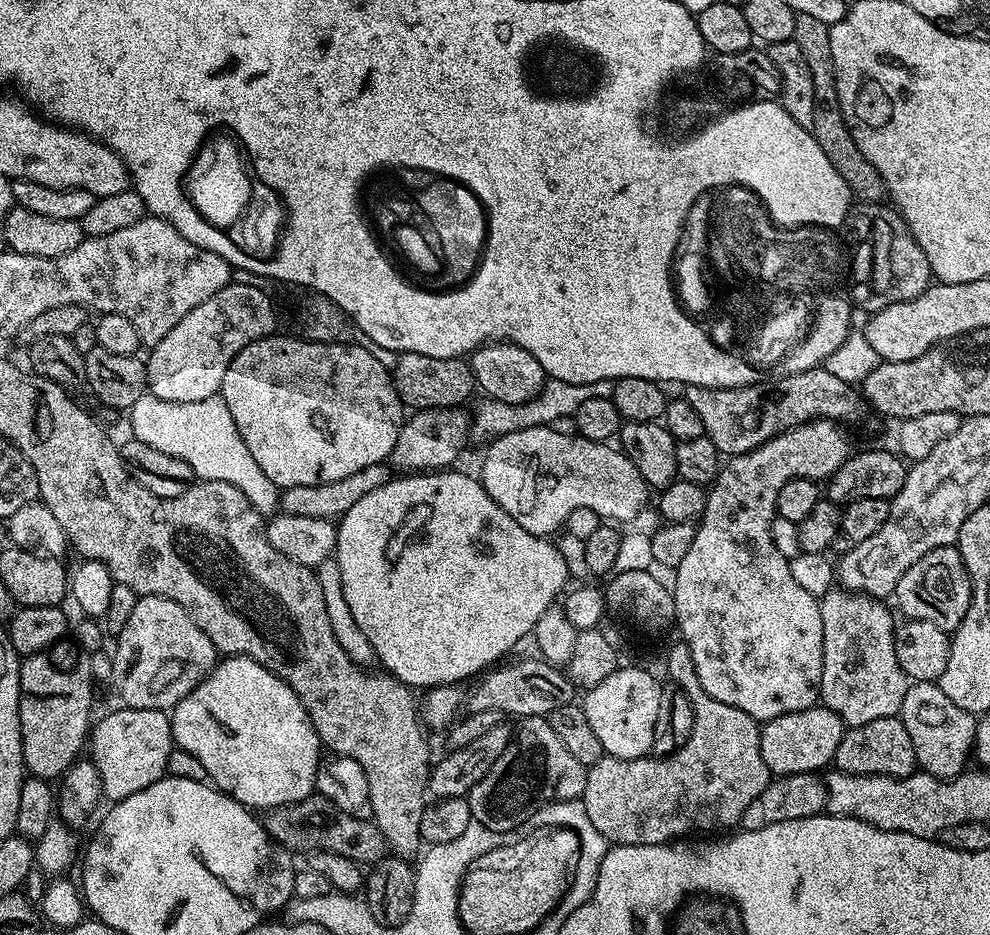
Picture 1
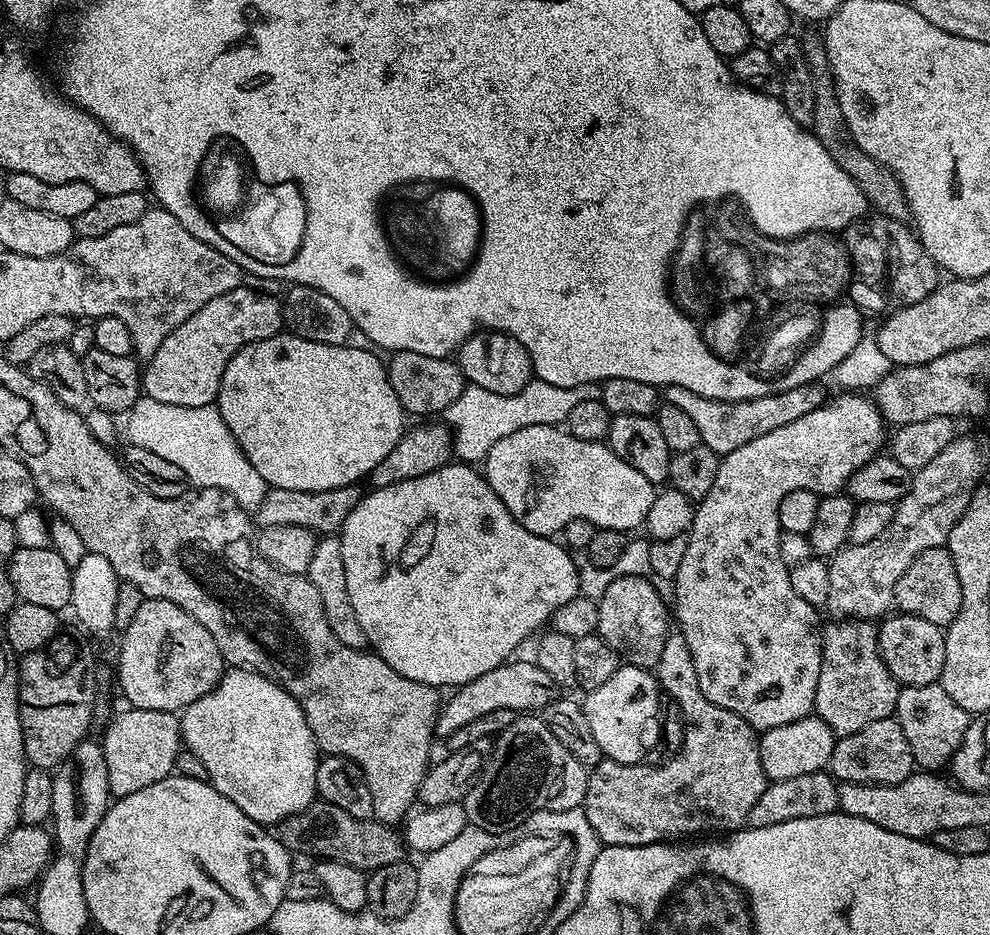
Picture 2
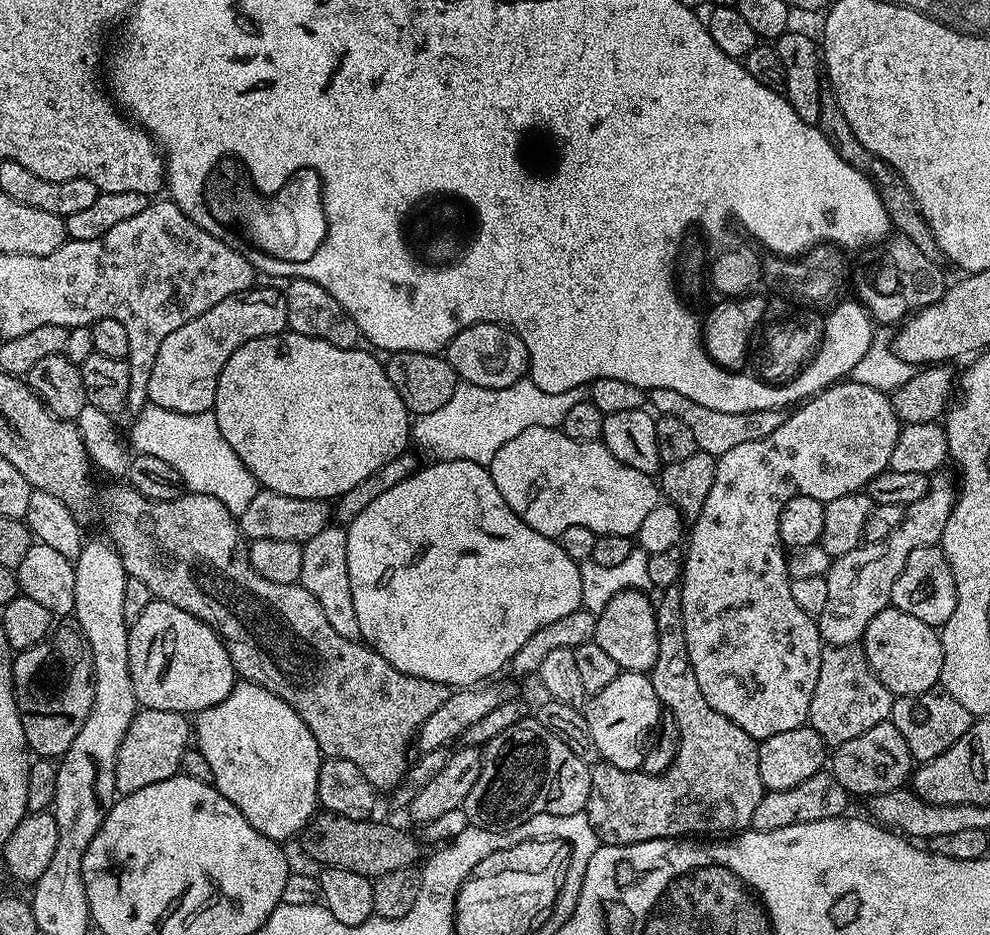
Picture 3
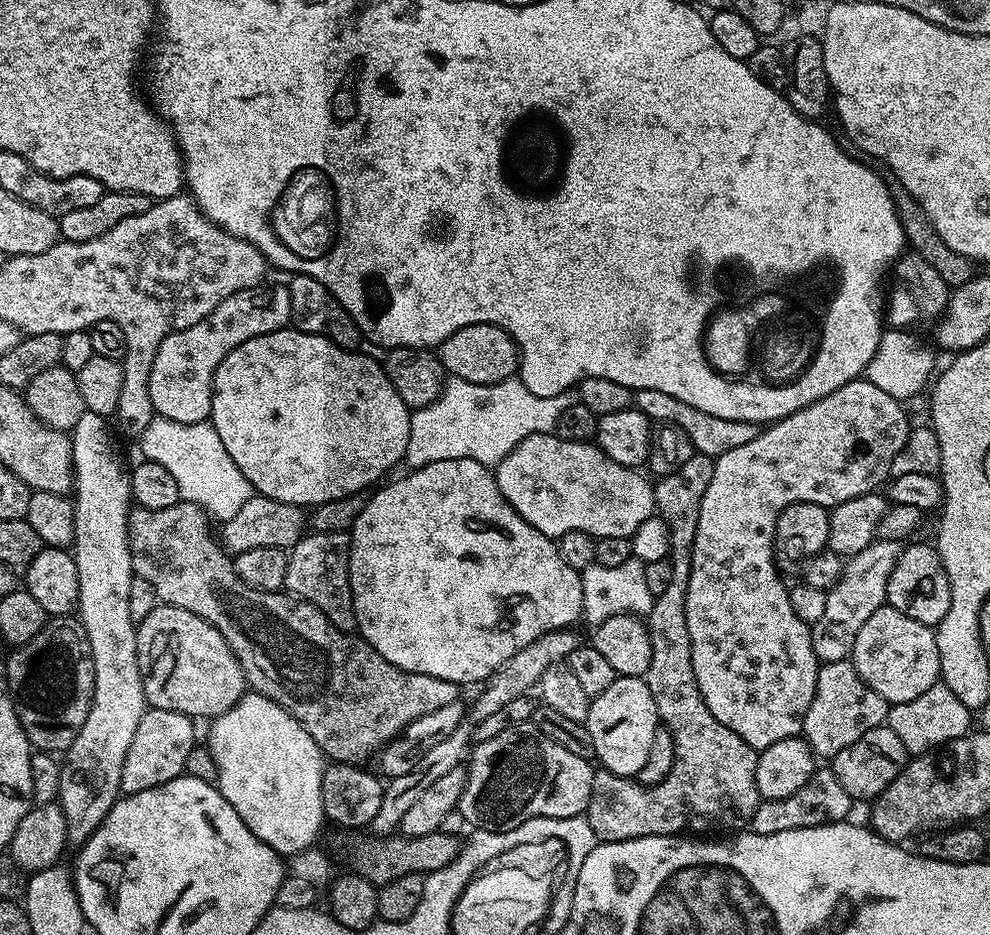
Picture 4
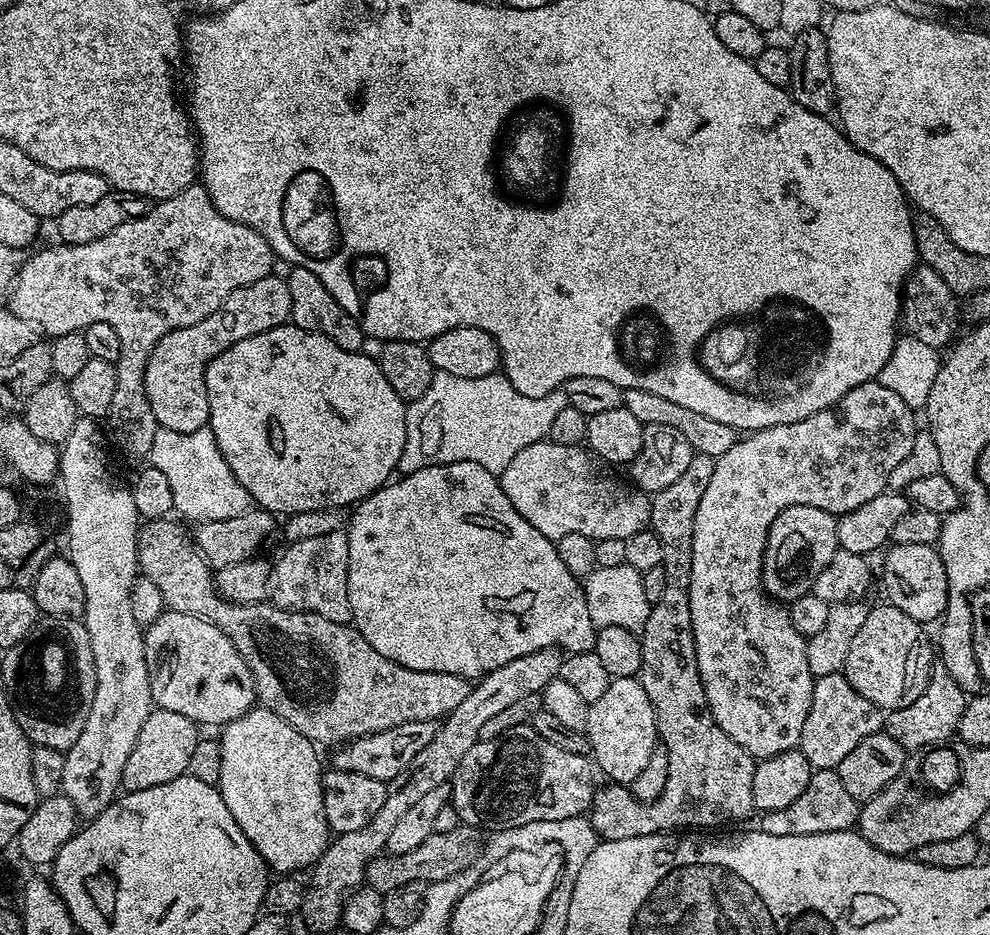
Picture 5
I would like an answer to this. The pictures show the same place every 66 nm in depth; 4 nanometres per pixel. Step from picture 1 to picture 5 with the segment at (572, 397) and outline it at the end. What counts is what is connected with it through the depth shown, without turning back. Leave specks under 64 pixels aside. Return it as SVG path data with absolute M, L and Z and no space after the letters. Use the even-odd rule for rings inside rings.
M433 371L430 390L426 390L422 398L407 405L406 446L402 450L399 471L407 474L422 470L427 464L469 460L478 462L478 466L486 466L486 470L491 472L502 473L506 466L510 466L518 450L526 450L526 446L547 437L554 417L566 407L568 399L562 390L551 392L542 398L526 398L526 394L518 394L518 390L514 390L514 386L503 374L486 378L458 378L454 374Z

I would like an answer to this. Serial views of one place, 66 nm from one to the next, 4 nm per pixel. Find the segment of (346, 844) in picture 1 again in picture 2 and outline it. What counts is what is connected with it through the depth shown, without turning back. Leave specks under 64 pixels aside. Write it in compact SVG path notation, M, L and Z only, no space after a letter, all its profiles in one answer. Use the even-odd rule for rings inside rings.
M314 802L306 806L306 810L281 820L278 825L278 838L293 854L301 852L304 856L312 856L311 858L337 860L354 866L365 874L371 874L375 868L390 866L390 862L405 859L405 841L401 833L396 831L395 827L382 824L375 818L354 818L346 814L346 810L338 810L338 806Z

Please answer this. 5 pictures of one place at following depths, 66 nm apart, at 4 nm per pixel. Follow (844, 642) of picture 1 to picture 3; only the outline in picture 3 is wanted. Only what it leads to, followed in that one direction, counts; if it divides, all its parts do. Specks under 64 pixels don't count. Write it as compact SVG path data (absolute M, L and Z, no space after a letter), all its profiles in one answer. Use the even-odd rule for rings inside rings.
M859 643L825 647L820 654L818 686L810 698L808 724L824 739L825 745L835 746L866 734L870 726L885 723L892 714L894 697L870 670L868 659Z

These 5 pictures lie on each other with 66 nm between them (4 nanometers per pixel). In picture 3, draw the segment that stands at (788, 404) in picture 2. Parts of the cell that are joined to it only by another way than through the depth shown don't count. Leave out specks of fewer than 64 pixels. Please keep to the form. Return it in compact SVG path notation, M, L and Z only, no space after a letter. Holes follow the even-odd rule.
M679 387L668 390L647 389L646 400L653 413L686 422L686 426L690 426L690 431L694 433L697 449L717 458L726 454L726 450L734 450L734 446L740 445L741 442L758 442L758 438L774 434L774 430L782 426L785 417L785 413L779 408L746 414L722 414L722 410L706 410L706 406L698 406L698 402L682 394Z

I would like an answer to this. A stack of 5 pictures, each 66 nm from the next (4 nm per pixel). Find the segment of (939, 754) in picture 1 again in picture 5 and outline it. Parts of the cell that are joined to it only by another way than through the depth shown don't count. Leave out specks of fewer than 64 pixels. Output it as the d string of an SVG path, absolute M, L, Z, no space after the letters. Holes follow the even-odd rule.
M942 666L933 667L930 682L914 702L905 708L889 711L886 716L886 731L894 742L898 742L909 753L918 751L931 744L943 744L956 736L956 727L962 718L962 710L966 703L966 694L950 678L950 674Z

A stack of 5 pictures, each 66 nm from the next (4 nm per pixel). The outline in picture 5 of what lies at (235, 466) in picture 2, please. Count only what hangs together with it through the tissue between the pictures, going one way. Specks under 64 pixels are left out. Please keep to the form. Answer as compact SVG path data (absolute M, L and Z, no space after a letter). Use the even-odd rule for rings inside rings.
M157 427L154 446L147 454L151 467L162 470L174 493L174 509L181 517L189 516L192 522L238 518L253 507L254 501L246 486L234 478L234 470L222 458L218 442L209 427L194 430L190 434L178 434L178 430Z

